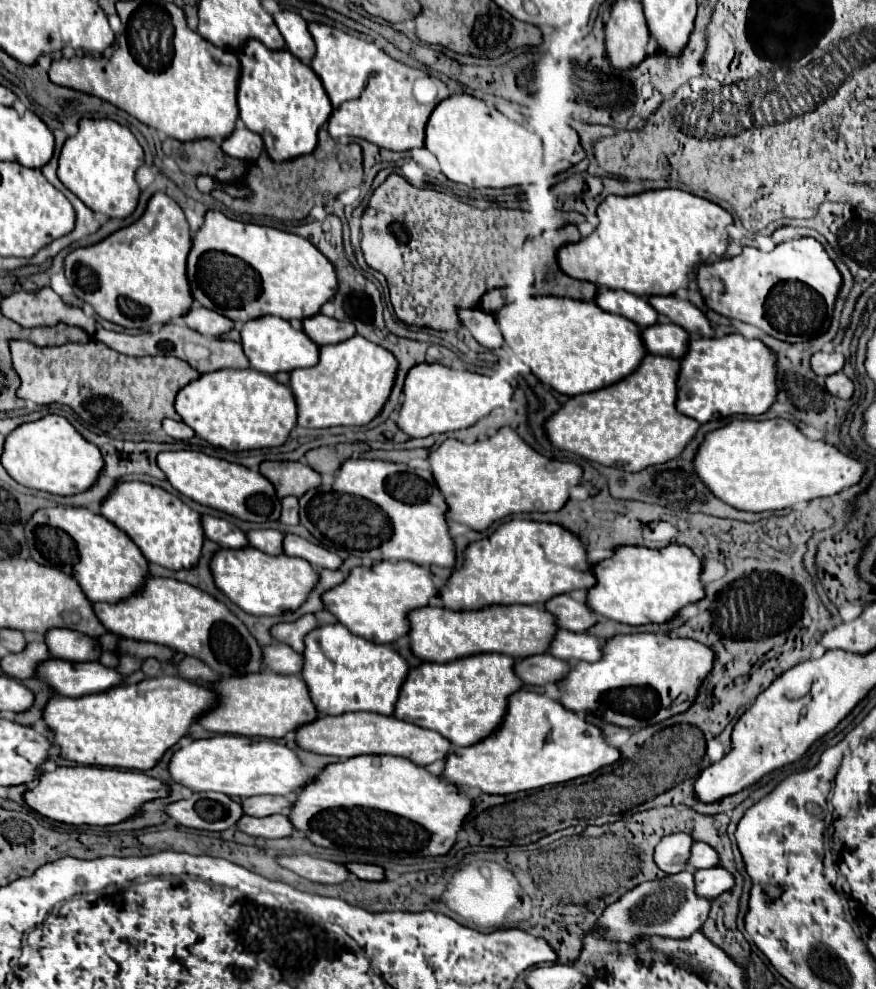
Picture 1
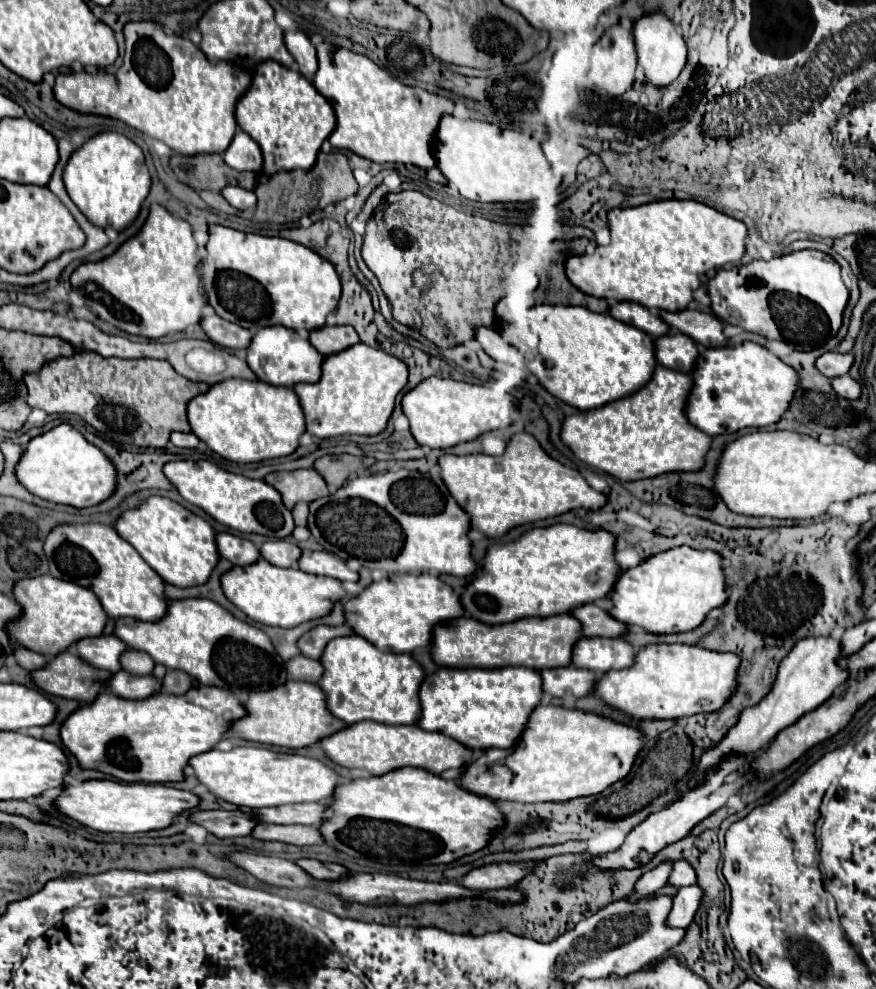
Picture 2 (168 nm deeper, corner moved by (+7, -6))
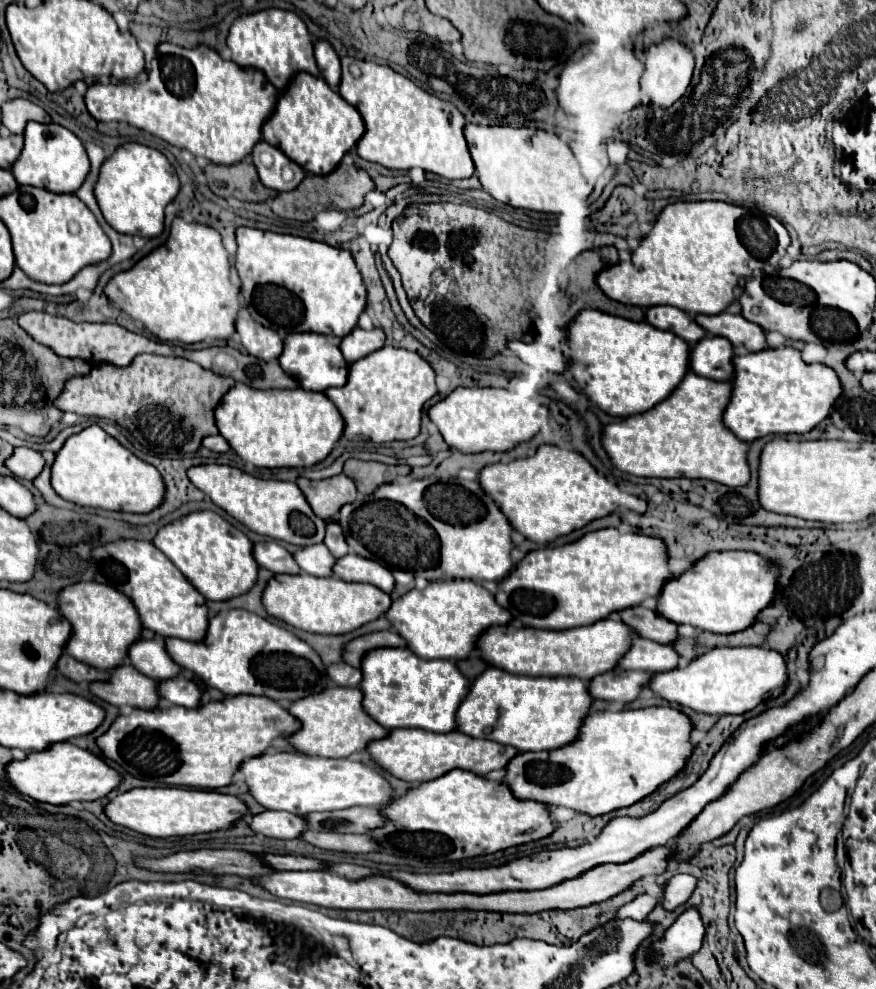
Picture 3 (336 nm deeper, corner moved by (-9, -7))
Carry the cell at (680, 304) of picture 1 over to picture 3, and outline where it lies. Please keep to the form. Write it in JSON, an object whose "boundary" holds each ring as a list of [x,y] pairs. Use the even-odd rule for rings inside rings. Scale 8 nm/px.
{"boundary":[[[720,312],[716,316],[698,314],[698,316],[694,316],[694,320],[708,334],[722,336],[722,338],[730,340],[730,344],[736,350],[760,352],[760,350],[768,348],[762,328],[758,324],[754,324],[754,322],[748,322],[740,314],[728,314],[728,312]]]}

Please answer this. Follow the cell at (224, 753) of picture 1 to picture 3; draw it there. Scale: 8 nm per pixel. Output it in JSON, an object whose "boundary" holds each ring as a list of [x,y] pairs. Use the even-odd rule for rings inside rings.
{"boundary":[[[294,752],[260,754],[248,758],[238,768],[244,772],[248,792],[268,810],[286,810],[292,814],[342,810],[350,806],[384,806],[392,800],[388,782],[370,766],[352,760],[332,760]]]}

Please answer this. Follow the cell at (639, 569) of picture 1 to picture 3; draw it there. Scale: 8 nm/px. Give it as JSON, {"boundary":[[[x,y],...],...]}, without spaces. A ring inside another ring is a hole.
{"boundary":[[[710,552],[680,576],[664,582],[656,610],[674,624],[690,624],[714,634],[740,632],[756,622],[756,614],[770,604],[776,578],[774,566],[754,552]]]}

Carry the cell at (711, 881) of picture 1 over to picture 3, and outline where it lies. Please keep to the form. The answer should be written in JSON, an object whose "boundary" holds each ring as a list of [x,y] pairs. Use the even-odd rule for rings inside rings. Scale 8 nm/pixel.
{"boundary":[[[686,908],[676,922],[664,932],[664,938],[654,942],[654,950],[658,952],[656,964],[672,966],[680,958],[692,956],[704,938],[704,924],[698,908]]]}

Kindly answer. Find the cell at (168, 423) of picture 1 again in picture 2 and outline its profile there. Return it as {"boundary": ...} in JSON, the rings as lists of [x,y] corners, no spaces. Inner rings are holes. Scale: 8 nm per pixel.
{"boundary":[[[172,433],[170,441],[176,447],[184,447],[184,449],[196,449],[198,443],[200,443],[200,439],[194,433]]]}

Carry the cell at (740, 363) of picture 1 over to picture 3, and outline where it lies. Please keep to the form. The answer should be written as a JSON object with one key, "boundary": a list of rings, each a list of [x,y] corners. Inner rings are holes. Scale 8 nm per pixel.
{"boundary":[[[766,348],[732,358],[734,376],[730,380],[730,402],[722,414],[724,426],[744,442],[768,434],[804,434],[816,428],[842,394],[836,372],[822,364],[806,364],[794,348]]]}

